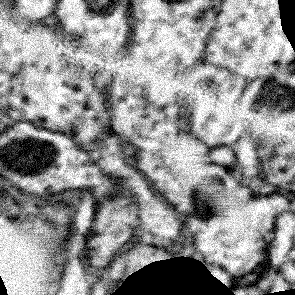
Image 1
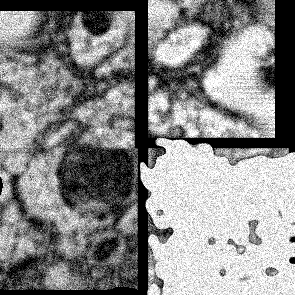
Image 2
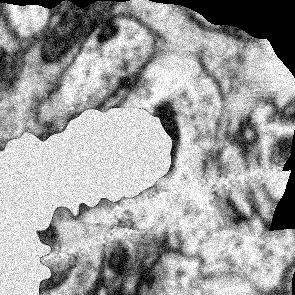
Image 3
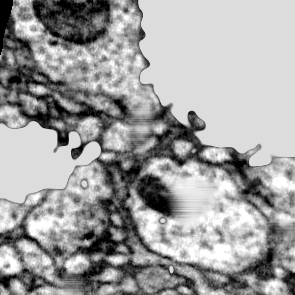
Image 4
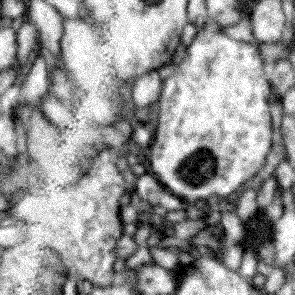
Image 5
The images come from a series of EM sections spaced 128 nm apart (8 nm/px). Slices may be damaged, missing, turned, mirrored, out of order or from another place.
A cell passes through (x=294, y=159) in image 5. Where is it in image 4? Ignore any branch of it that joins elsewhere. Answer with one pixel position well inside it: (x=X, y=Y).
(x=149, y=279)

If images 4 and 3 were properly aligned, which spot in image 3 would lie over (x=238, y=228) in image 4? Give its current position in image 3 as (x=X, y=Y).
(x=173, y=92)

